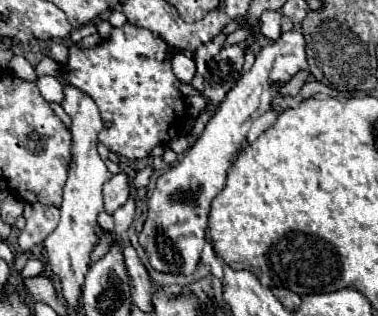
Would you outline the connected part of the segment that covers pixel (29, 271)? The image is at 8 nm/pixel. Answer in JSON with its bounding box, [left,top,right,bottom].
[19,259,45,277]

